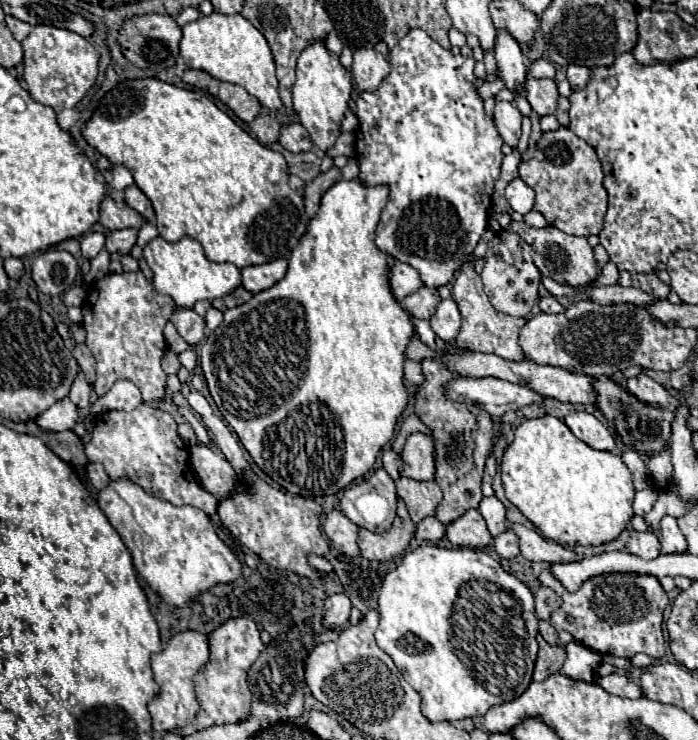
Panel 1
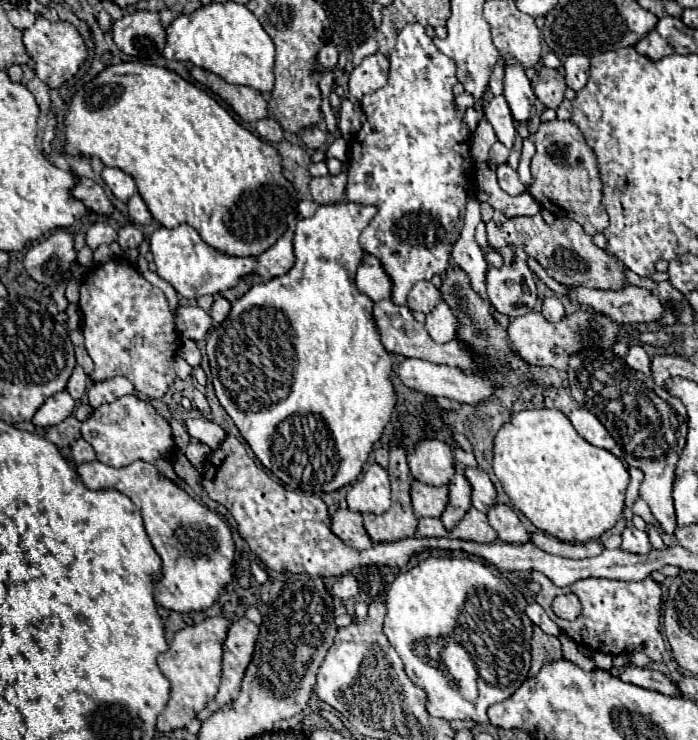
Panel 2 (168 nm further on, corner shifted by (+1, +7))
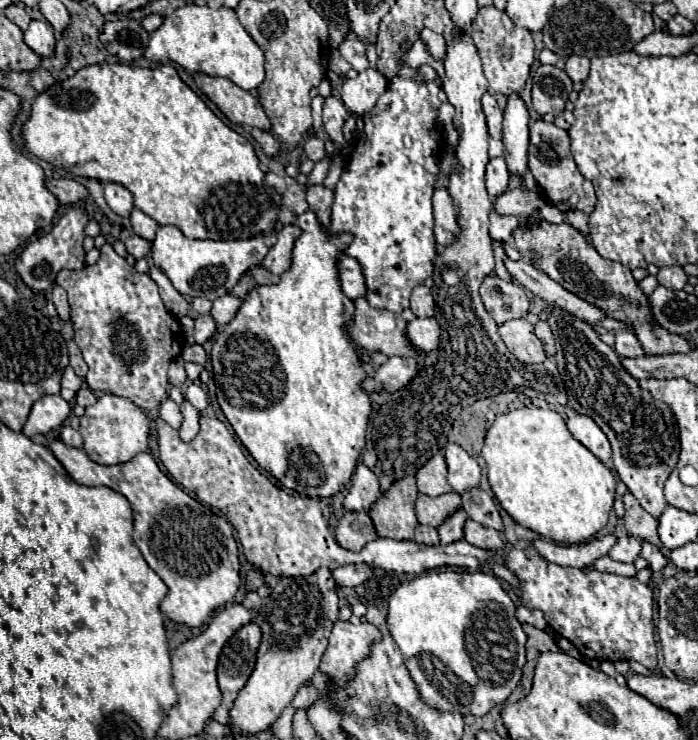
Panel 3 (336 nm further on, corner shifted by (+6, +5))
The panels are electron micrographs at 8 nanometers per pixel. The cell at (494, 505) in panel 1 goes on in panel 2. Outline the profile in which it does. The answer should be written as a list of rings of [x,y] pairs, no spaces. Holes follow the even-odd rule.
[[[465,467],[463,473],[465,473],[465,479],[471,485],[473,507],[479,509],[481,513],[487,513],[487,509],[495,503],[495,495],[497,495],[489,475],[479,467]]]

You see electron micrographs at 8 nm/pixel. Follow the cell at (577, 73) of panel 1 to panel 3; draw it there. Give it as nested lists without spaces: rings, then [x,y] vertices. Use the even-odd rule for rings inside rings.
[[[574,55],[574,57],[566,59],[564,71],[572,79],[572,83],[584,83],[586,77],[588,77],[588,69],[590,69],[590,59],[588,57],[576,57]]]

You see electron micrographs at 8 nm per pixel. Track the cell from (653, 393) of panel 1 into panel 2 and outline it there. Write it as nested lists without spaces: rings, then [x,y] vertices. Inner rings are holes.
[[[629,343],[629,353],[627,353],[625,361],[627,361],[627,365],[631,369],[637,369],[637,371],[641,371],[645,375],[651,373],[651,369],[649,369],[651,359],[649,359],[649,355],[645,353],[645,349],[639,343]]]

